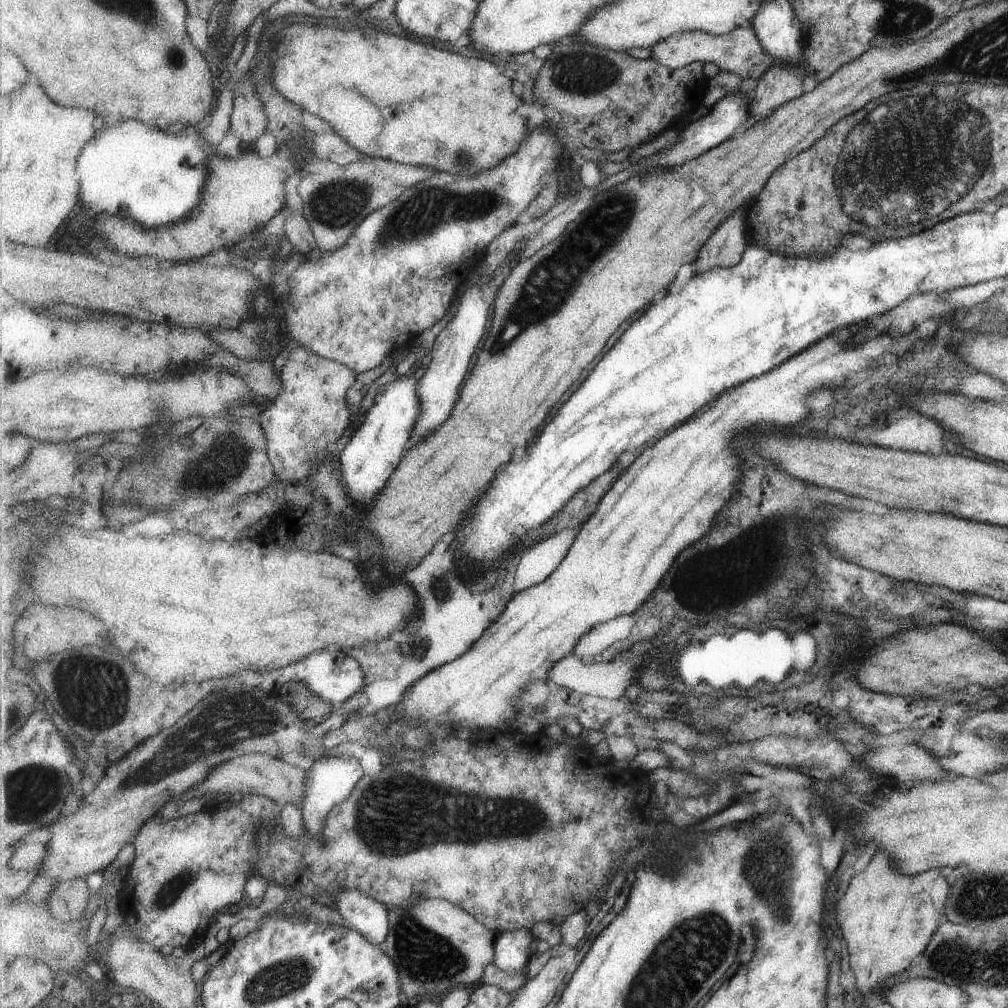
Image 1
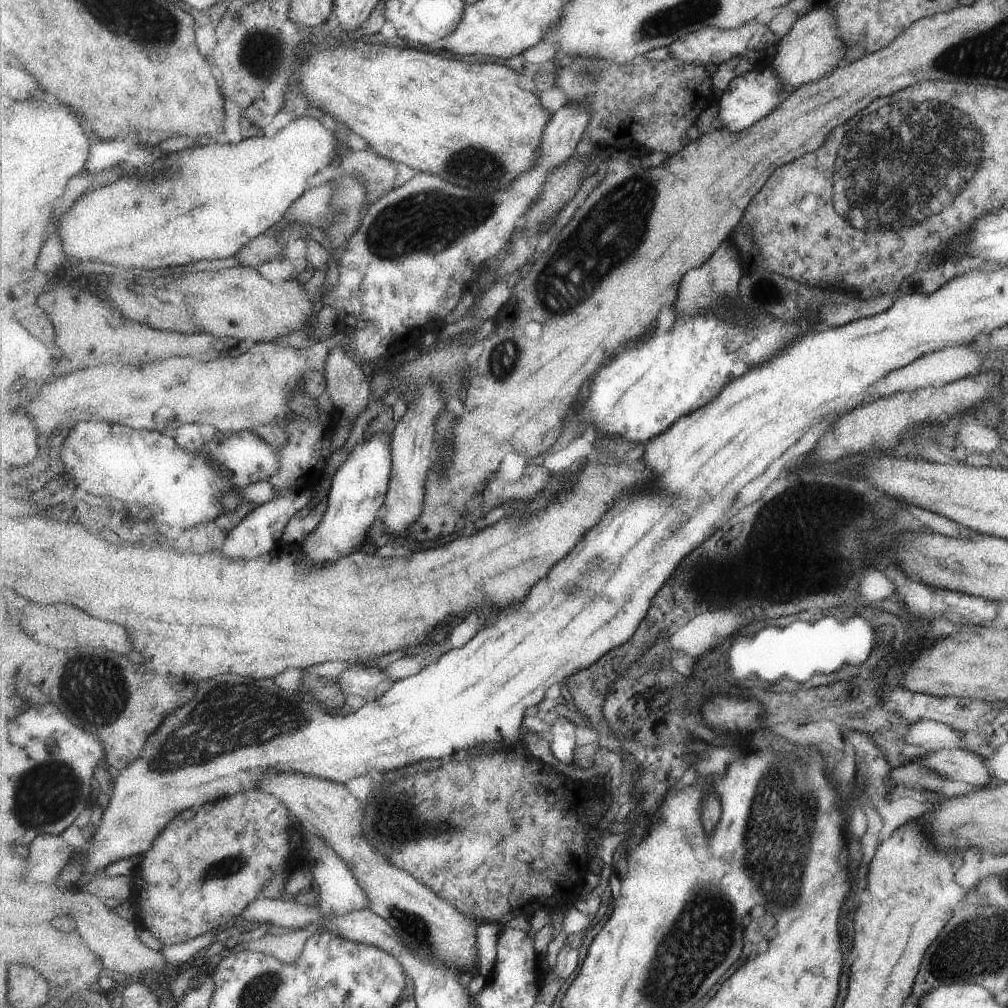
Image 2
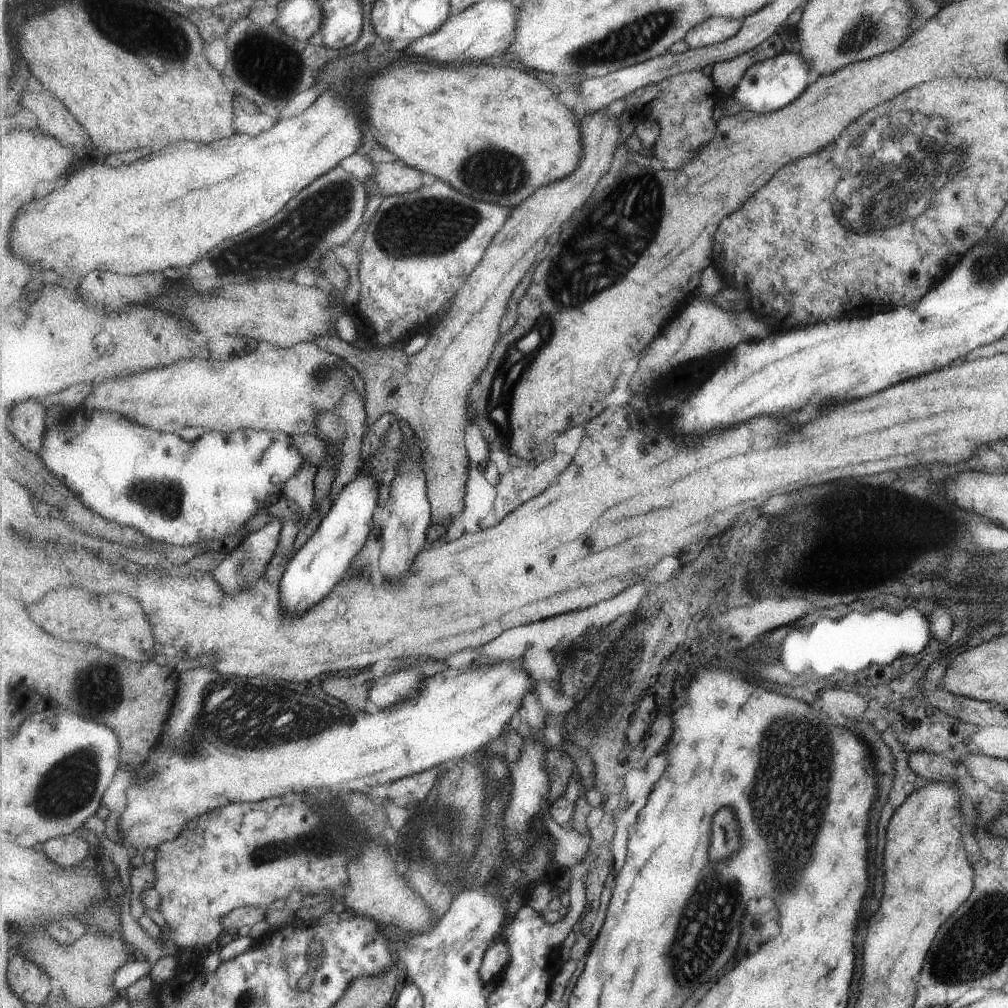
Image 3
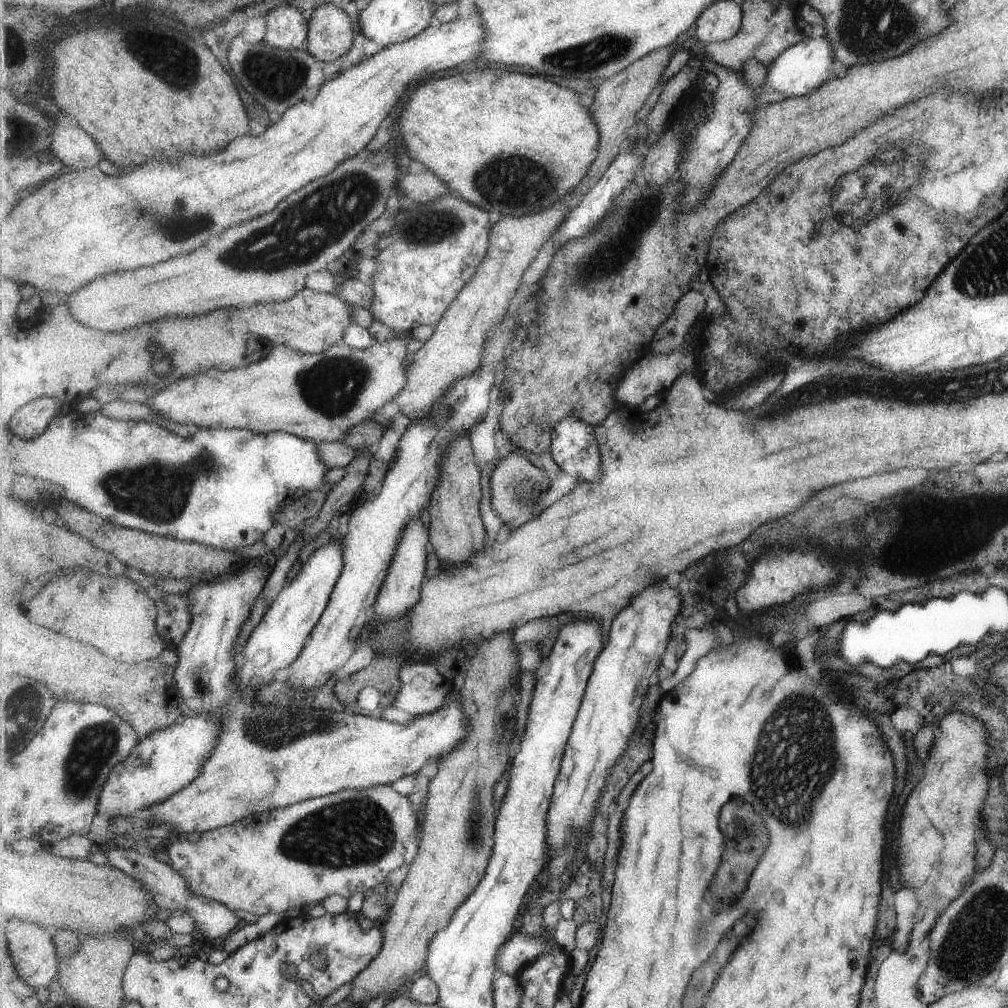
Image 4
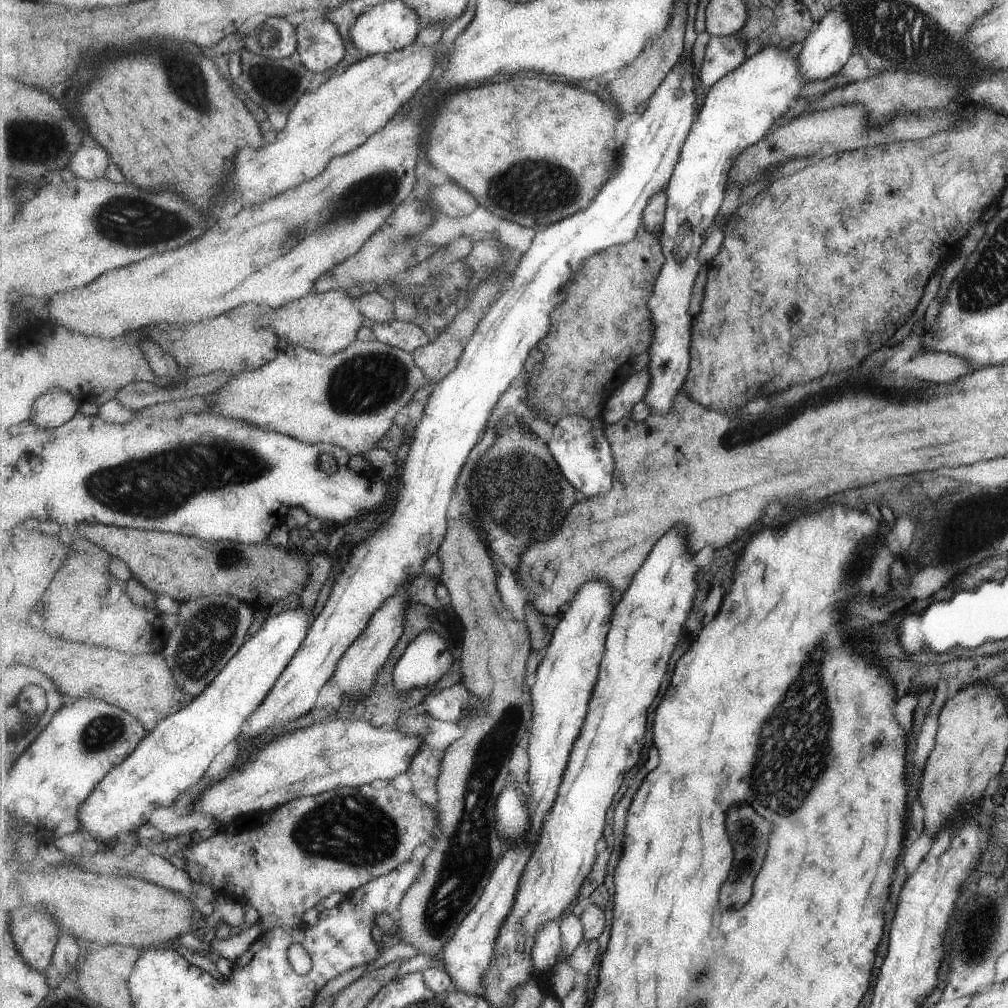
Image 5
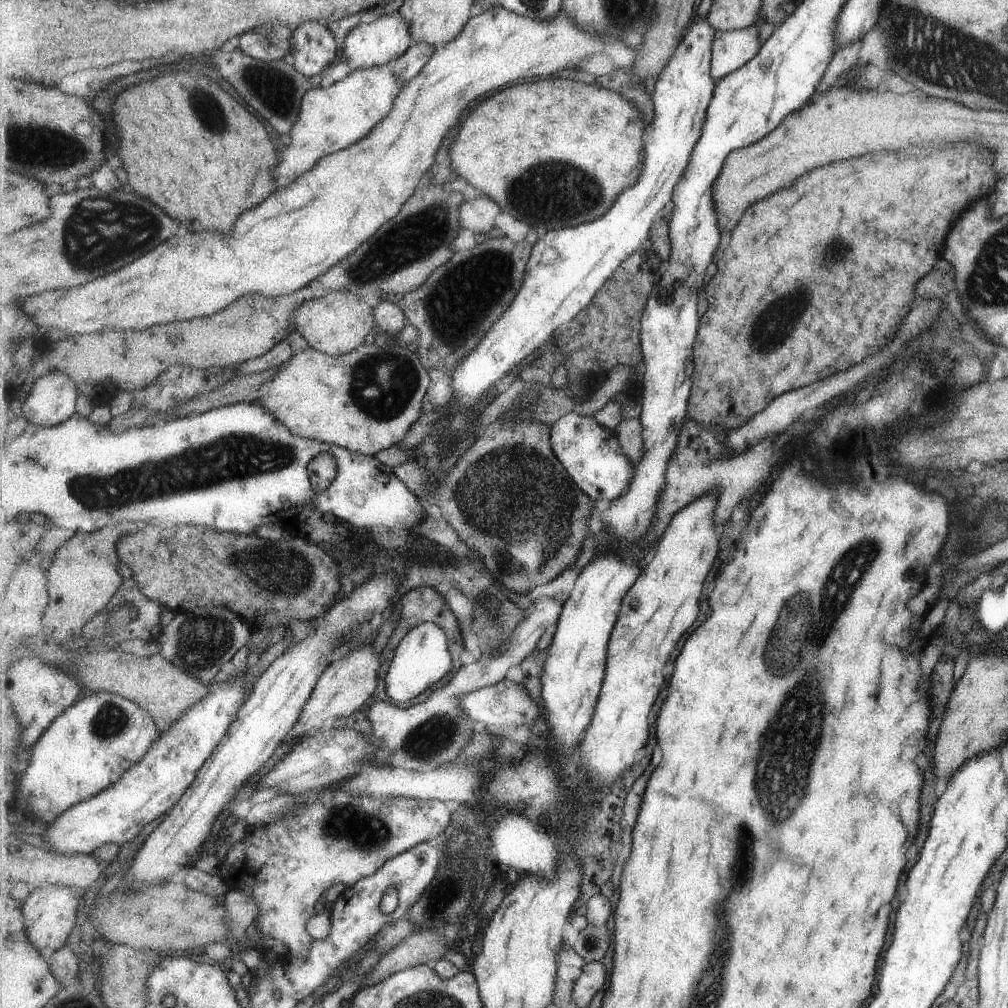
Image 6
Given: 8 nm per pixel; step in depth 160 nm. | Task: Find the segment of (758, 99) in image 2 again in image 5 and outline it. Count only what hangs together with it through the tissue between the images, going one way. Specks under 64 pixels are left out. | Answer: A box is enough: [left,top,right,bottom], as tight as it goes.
[798,6,855,82]

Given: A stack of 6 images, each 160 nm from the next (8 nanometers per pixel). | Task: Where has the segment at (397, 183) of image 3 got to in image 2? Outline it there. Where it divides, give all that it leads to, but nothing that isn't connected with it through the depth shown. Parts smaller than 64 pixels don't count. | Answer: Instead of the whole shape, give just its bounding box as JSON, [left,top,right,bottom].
[339,148,397,203]

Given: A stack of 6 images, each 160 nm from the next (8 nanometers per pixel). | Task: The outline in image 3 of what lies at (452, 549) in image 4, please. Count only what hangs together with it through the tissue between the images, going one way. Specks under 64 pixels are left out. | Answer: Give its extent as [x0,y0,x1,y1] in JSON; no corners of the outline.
[315,107,629,525]

